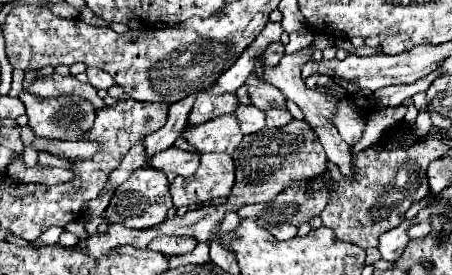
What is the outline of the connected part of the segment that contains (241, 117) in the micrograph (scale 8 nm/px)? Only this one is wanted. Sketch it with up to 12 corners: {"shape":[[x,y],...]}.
{"shape":[[239,106],[235,116],[243,134],[265,128],[265,112],[255,106]]}

